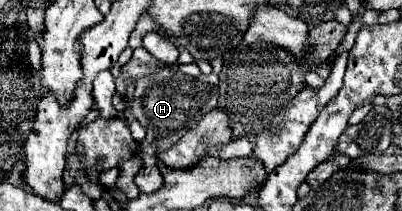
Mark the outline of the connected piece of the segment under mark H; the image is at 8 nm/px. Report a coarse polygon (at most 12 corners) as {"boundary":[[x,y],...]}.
{"boundary":[[162,70],[136,82],[146,128],[142,194],[162,186],[156,150],[174,146],[218,104],[218,76]]}

